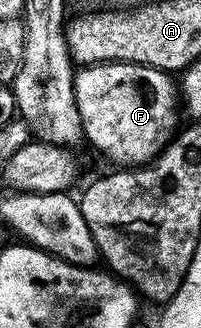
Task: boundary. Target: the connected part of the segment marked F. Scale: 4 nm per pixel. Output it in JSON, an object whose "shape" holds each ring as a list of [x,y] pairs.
{"shape":[[[108,61],[102,65],[87,65],[74,72],[73,90],[75,91],[75,103],[79,107],[84,140],[90,141],[99,152],[106,153],[114,161],[114,166],[148,165],[169,144],[178,128],[179,89],[174,78],[161,69],[146,65],[132,65],[126,61]]]}

